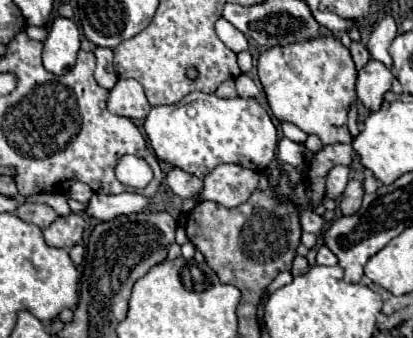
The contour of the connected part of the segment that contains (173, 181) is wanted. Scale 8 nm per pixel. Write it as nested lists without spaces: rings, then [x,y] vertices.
[[[173,168],[167,174],[167,184],[181,198],[191,198],[199,192],[199,188],[203,188],[203,180],[199,180],[197,176],[193,176],[181,168]]]

